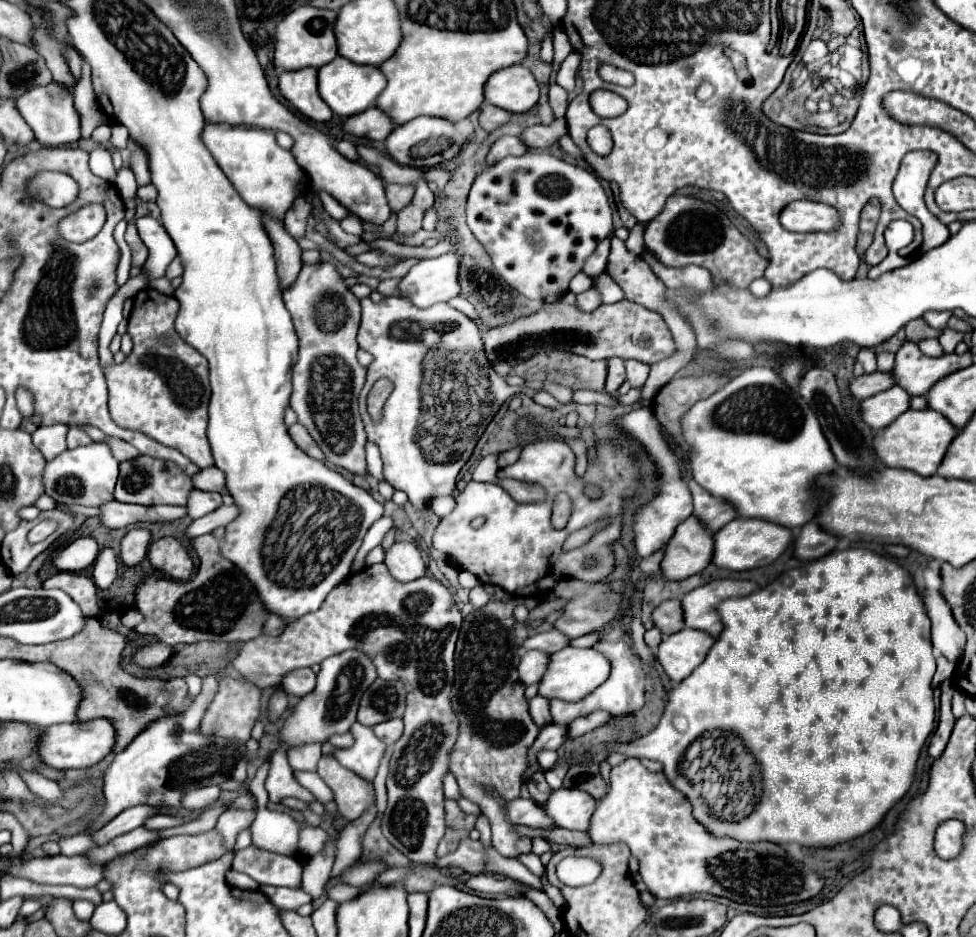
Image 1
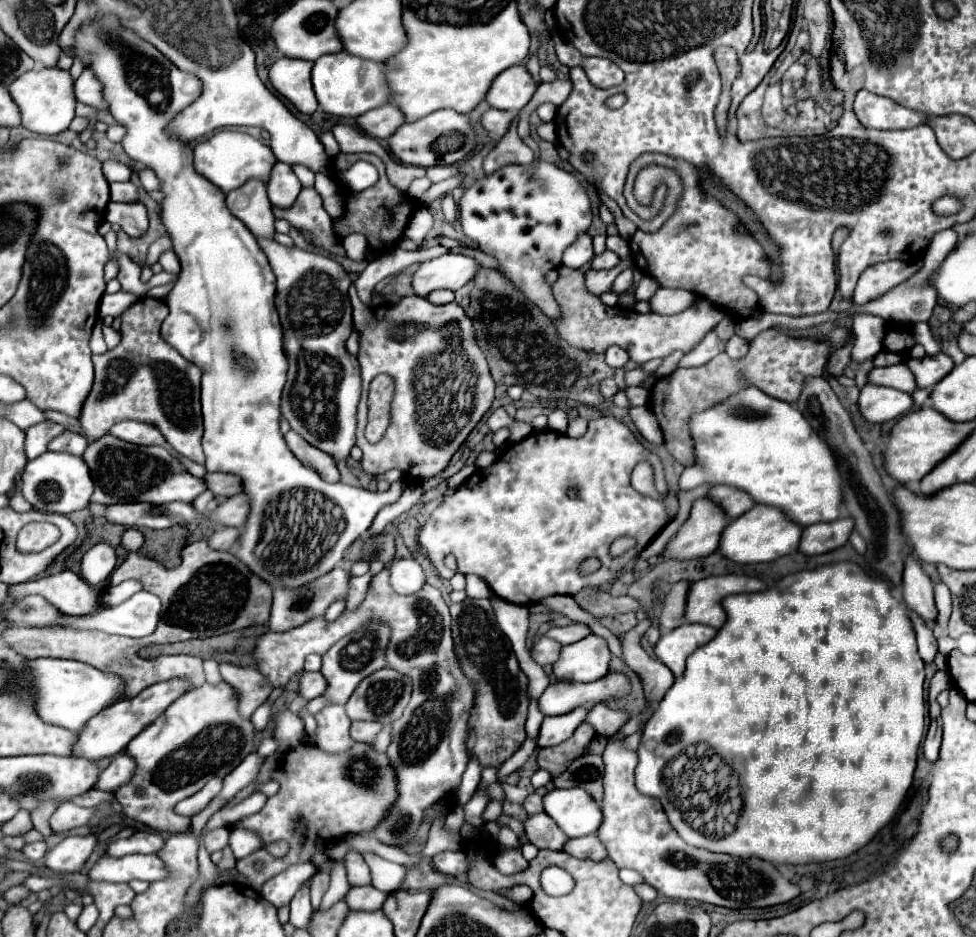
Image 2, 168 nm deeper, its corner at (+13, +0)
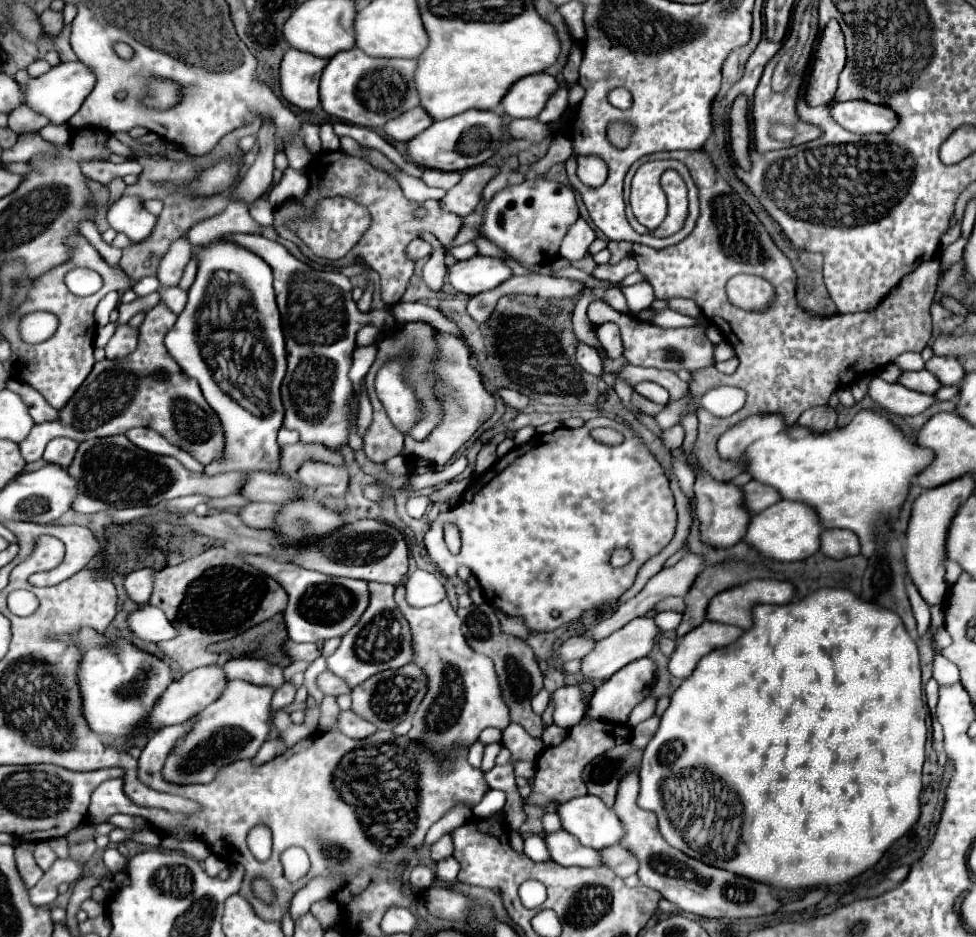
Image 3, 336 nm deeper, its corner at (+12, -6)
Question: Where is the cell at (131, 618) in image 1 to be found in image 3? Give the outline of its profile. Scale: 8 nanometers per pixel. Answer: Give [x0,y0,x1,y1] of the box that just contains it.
[128,605,178,641]

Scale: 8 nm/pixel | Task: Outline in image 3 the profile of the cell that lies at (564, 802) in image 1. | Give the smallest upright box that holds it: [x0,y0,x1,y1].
[558,795,622,849]

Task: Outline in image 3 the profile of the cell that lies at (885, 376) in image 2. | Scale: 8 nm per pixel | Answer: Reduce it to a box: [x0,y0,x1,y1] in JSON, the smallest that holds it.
[900,369,942,393]

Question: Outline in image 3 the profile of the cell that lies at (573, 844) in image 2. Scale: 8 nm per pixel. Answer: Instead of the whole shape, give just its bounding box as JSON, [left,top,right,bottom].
[602,845,638,879]

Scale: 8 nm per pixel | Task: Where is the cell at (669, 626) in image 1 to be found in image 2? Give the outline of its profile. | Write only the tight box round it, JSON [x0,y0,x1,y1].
[659,581,689,633]

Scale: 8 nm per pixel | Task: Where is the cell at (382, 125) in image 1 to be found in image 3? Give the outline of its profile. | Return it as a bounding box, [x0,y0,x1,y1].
[382,107,432,141]

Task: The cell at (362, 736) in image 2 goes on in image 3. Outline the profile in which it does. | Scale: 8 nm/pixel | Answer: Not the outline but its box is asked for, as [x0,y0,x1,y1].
[336,711,376,739]

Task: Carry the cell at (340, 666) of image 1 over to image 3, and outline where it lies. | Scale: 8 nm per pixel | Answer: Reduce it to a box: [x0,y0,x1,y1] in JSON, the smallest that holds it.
[328,581,414,687]

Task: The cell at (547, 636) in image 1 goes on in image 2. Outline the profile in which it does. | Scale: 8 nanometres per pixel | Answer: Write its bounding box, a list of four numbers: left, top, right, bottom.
[545,625,591,645]

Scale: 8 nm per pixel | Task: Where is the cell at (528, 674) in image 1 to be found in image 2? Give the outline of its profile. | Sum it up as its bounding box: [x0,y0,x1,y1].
[531,637,561,667]

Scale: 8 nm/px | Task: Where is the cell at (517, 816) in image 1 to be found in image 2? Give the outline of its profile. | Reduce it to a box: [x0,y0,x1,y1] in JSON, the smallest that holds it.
[523,813,567,851]

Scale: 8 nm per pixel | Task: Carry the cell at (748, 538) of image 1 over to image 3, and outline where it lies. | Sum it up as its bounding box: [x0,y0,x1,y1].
[744,499,822,561]

